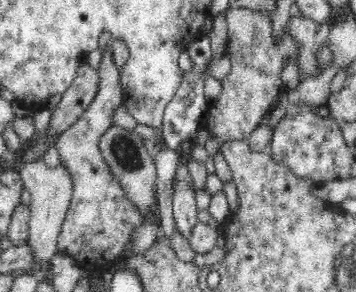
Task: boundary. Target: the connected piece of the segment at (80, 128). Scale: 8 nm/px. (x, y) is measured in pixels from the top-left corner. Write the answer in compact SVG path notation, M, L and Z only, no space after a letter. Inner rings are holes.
M111 46L104 51L101 64L96 70L99 86L95 100L75 124L58 136L54 147L73 185L72 199L58 236L57 251L73 257L88 273L95 272L101 276L106 267L109 268L126 252L131 232L145 220L137 205L127 199L123 187L112 175L99 146L101 135L113 124L115 109L123 103L124 98Z

